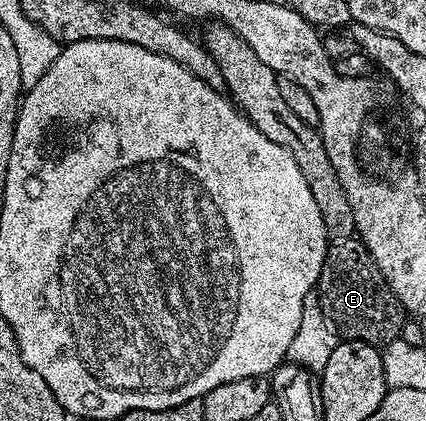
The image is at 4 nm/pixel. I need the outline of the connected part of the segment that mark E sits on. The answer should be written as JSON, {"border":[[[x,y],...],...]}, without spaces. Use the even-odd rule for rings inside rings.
{"border":[[[352,236],[330,243],[328,251],[325,252],[323,270],[320,271],[315,291],[324,318],[340,339],[363,341],[373,347],[381,348],[400,337],[407,318],[404,308],[395,298],[391,288],[387,286],[377,263],[371,259],[360,239]]]}

